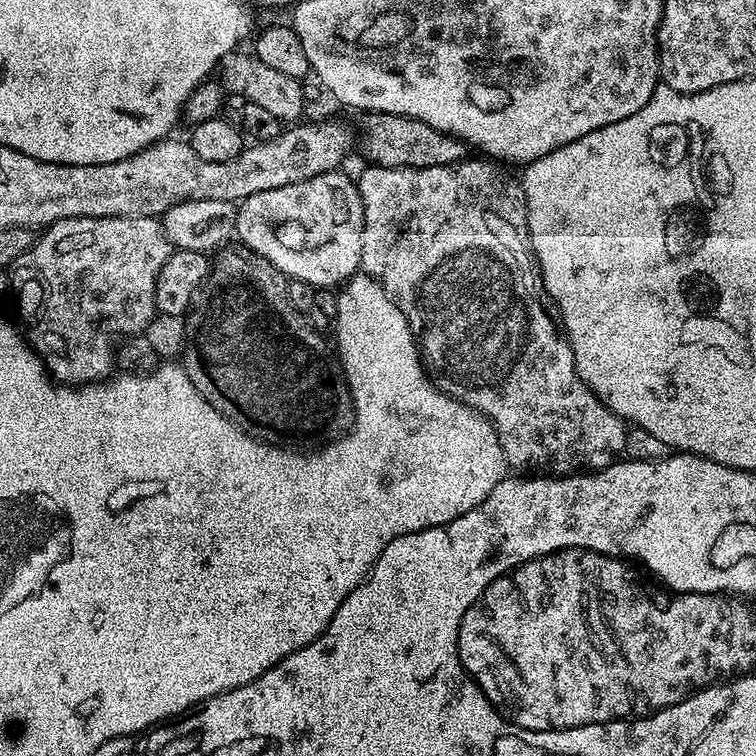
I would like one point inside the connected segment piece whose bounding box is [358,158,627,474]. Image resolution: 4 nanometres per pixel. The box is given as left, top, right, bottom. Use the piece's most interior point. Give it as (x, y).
(449, 244)

